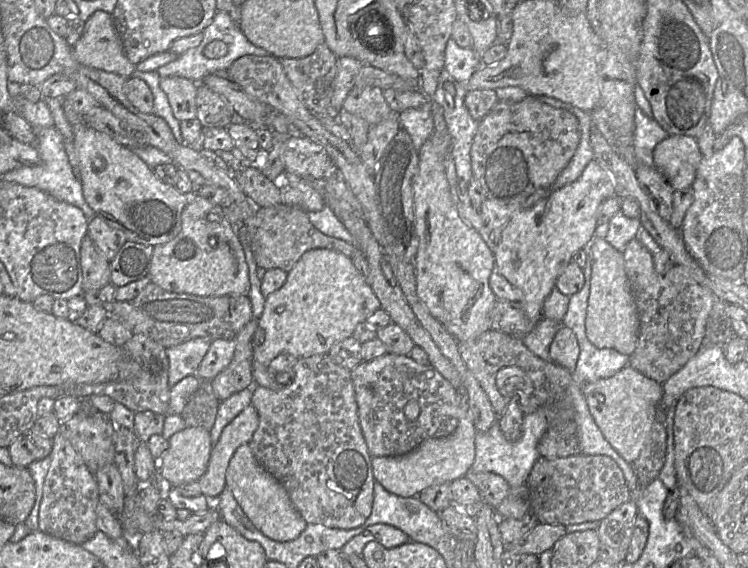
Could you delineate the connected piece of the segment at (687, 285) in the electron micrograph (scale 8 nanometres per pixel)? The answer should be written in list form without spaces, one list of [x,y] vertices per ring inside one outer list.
[[[637,237],[628,242],[622,253],[640,321],[638,343],[634,352],[628,355],[628,365],[662,385],[700,349],[715,296],[701,287],[681,266],[673,264],[665,274],[657,273],[653,254]]]

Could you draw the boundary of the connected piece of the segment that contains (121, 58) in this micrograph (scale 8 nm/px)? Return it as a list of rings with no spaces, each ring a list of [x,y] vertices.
[[[97,10],[86,21],[81,38],[71,47],[73,57],[82,65],[124,77],[137,70],[125,55],[112,14],[106,11]]]

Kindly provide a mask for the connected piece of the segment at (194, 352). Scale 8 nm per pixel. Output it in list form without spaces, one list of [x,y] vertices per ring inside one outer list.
[[[198,337],[166,349],[170,387],[189,375],[195,375],[211,342],[206,338]]]

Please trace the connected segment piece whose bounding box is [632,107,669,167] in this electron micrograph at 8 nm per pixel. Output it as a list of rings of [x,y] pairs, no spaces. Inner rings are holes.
[[[637,107],[635,111],[635,130],[632,147],[635,157],[646,166],[654,167],[653,150],[669,135],[653,118],[649,118]]]

